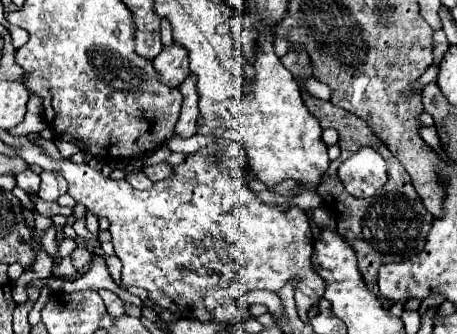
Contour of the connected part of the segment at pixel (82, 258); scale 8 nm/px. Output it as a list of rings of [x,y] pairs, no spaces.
[[[76,248],[76,250],[72,252],[72,264],[74,264],[76,270],[80,270],[82,266],[86,266],[86,264],[90,264],[90,262],[92,262],[92,254],[90,254],[86,248]]]

